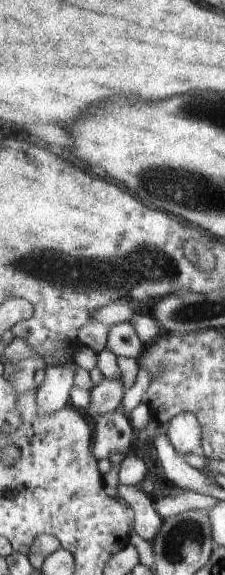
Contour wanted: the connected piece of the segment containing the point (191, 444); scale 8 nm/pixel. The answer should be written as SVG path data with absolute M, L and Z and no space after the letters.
M183 412L176 415L167 427L167 437L178 454L195 454L203 448L202 425L194 413Z

